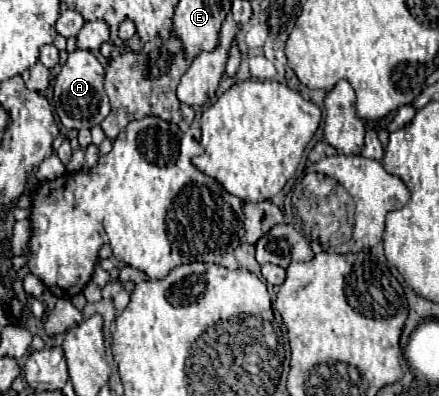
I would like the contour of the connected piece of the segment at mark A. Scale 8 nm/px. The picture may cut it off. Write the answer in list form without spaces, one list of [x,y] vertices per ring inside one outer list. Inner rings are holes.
[[[75,50],[69,54],[67,62],[61,66],[61,72],[55,78],[53,86],[53,100],[55,100],[55,110],[61,120],[61,124],[71,130],[81,130],[81,128],[93,128],[101,124],[107,114],[111,112],[107,92],[103,88],[103,78],[105,78],[105,68],[99,64],[99,60],[89,52],[89,50]]]

